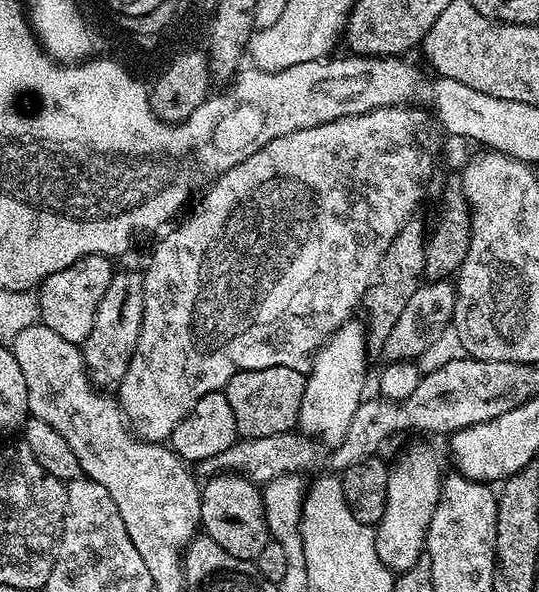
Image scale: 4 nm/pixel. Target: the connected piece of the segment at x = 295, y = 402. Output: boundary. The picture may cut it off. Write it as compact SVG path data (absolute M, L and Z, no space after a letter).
M261 367L253 371L241 371L229 379L226 387L229 408L237 423L240 438L290 433L298 426L302 395L307 378L293 367Z

